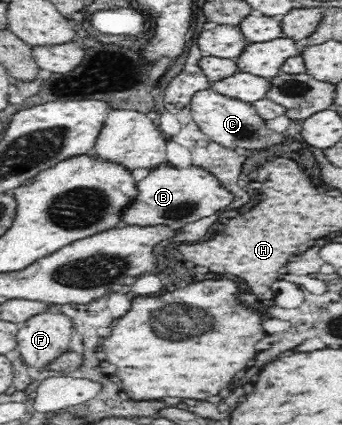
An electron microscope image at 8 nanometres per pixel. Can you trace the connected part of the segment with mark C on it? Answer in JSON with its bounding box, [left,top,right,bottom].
[190,88,284,154]

